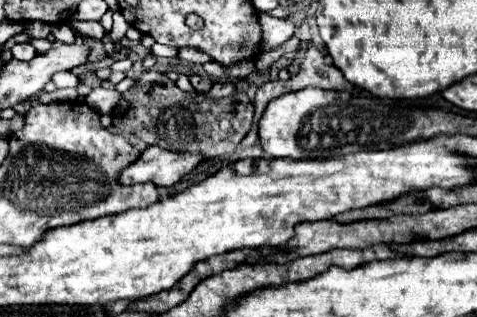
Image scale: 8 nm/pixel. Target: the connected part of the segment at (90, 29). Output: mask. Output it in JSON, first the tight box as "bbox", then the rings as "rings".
{"bbox":[69,19,105,39],"rings":[[[73,19],[73,21],[69,21],[69,25],[77,31],[81,31],[85,37],[103,39],[103,35],[105,35],[105,29],[101,27],[99,21],[77,21],[77,19]]]}

